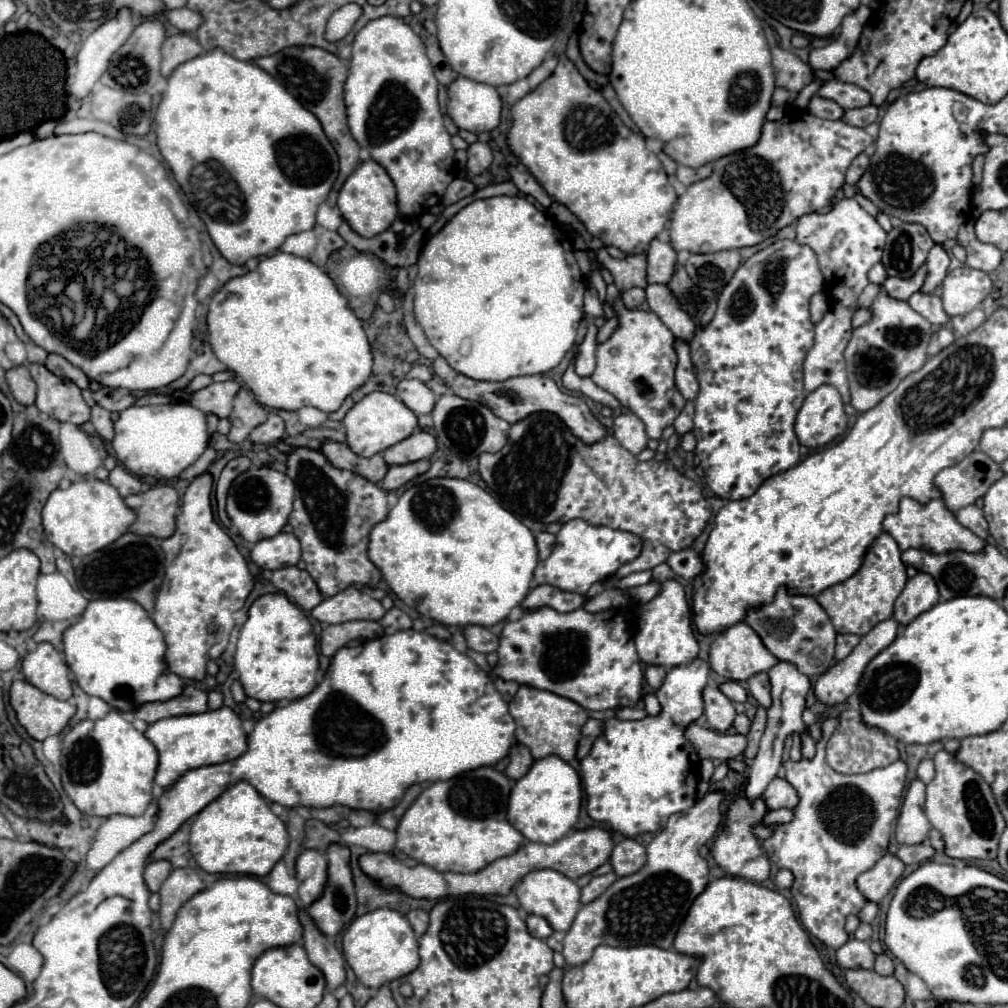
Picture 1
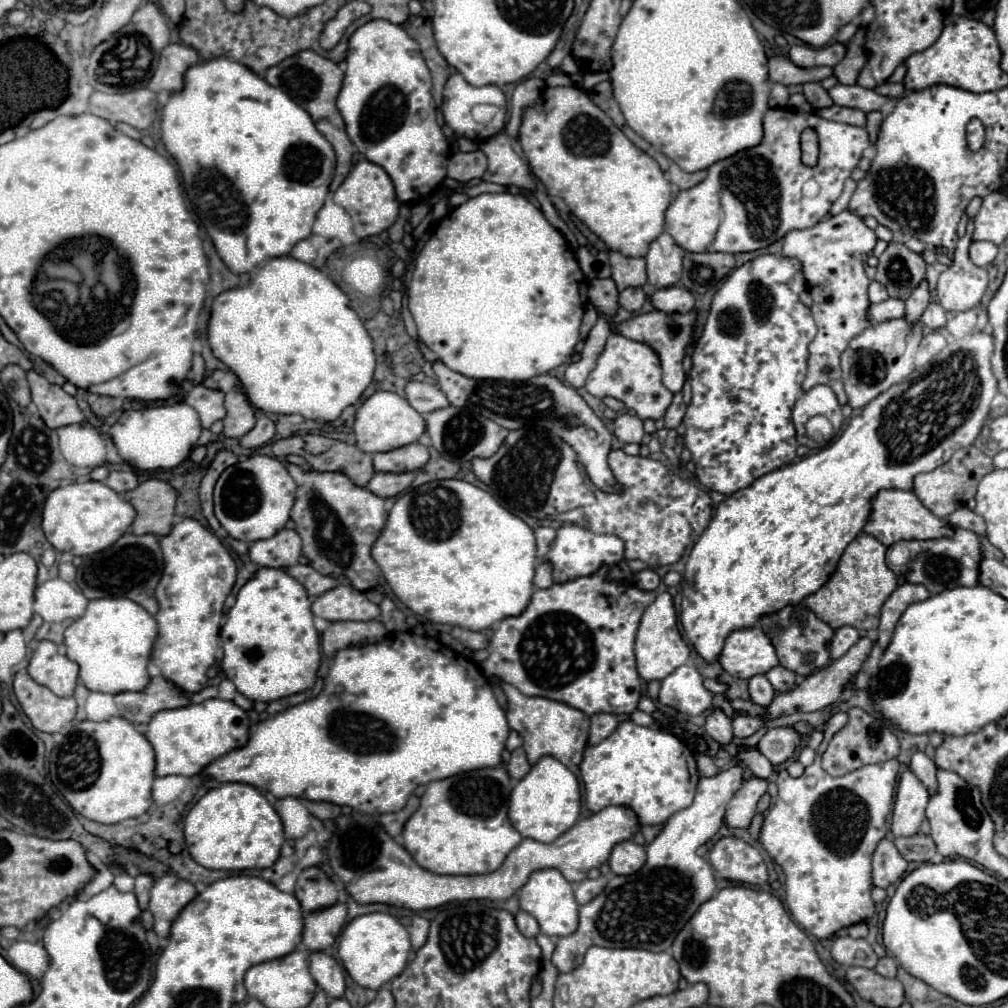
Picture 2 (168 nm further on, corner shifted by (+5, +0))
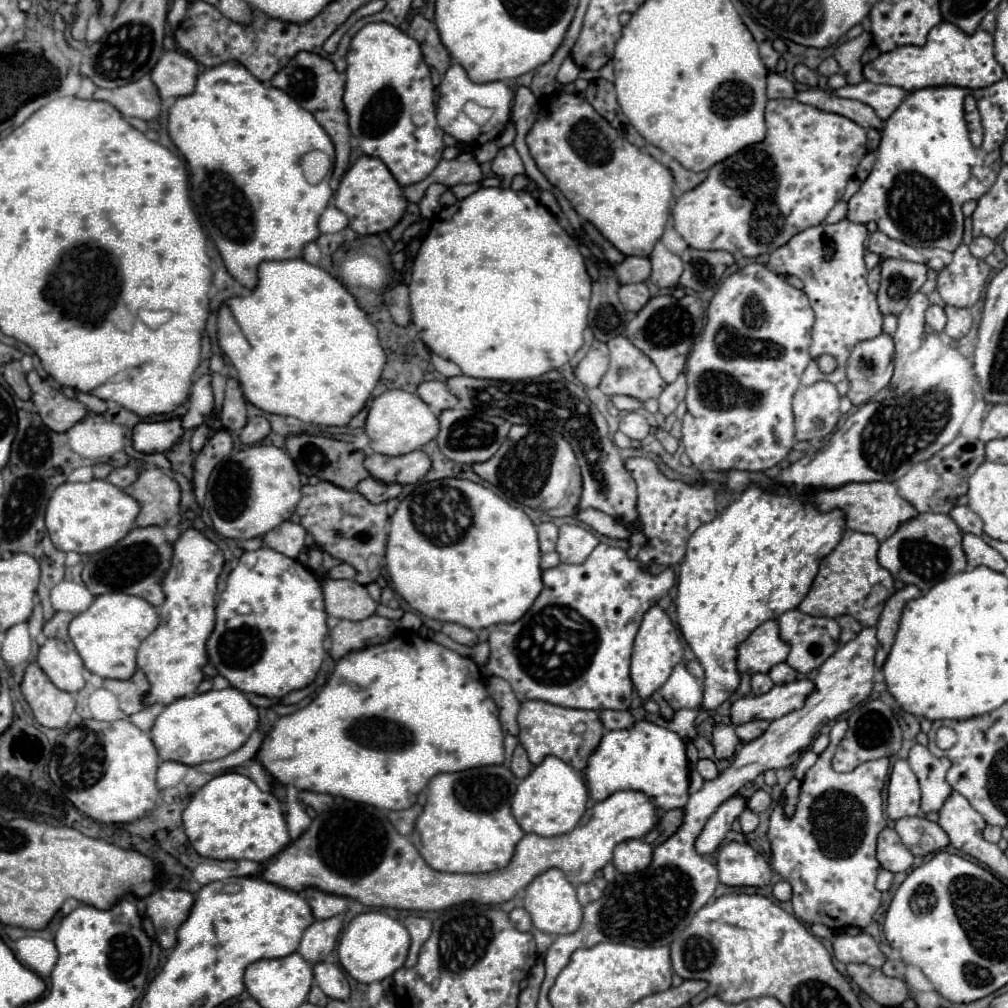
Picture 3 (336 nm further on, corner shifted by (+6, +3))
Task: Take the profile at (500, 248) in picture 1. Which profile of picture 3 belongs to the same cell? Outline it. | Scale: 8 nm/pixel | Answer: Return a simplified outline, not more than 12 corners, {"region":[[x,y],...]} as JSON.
{"region":[[530,193],[442,209],[412,323],[462,375],[584,343],[592,279]]}

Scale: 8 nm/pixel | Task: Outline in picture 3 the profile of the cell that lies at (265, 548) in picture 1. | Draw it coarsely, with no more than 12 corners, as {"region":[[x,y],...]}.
{"region":[[286,521],[264,535],[264,545],[294,559],[306,529]]}

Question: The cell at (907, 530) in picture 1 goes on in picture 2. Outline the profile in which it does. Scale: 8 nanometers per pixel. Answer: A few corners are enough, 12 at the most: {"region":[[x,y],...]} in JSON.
{"region":[[881,490],[865,532],[885,546],[953,536],[913,492]]}

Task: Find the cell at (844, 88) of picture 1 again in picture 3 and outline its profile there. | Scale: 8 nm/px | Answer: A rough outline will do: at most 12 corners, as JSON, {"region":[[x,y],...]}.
{"region":[[872,81],[846,85],[838,97],[870,105],[888,119],[904,101],[906,91]]}

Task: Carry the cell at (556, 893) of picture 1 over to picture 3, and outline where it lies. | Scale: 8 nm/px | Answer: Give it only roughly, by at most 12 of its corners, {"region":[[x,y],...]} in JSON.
{"region":[[560,869],[526,887],[524,909],[548,935],[582,923],[576,887]]}

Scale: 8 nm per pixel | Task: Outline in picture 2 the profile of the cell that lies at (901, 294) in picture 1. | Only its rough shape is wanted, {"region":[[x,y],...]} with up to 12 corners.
{"region":[[871,282],[869,300],[873,304],[889,300],[885,286]]}

